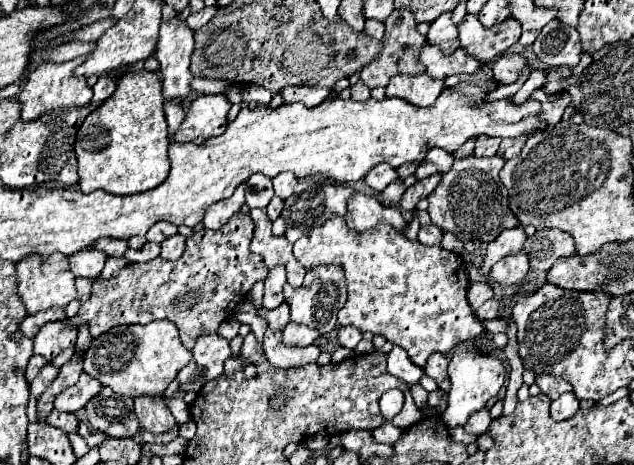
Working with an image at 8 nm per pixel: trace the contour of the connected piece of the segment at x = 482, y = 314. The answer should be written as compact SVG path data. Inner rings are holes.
M488 300L484 302L478 310L476 310L476 316L480 320L492 320L492 318L498 318L498 300Z

